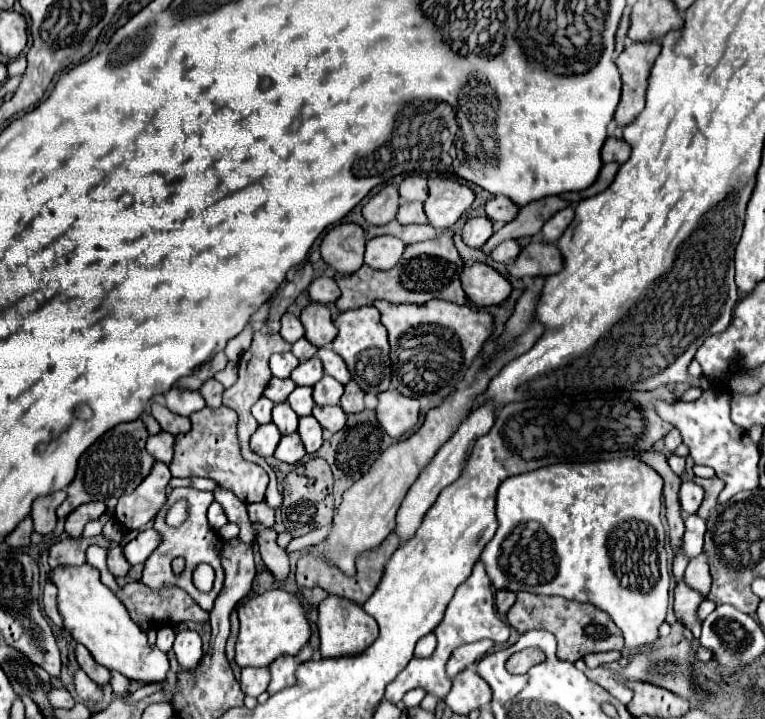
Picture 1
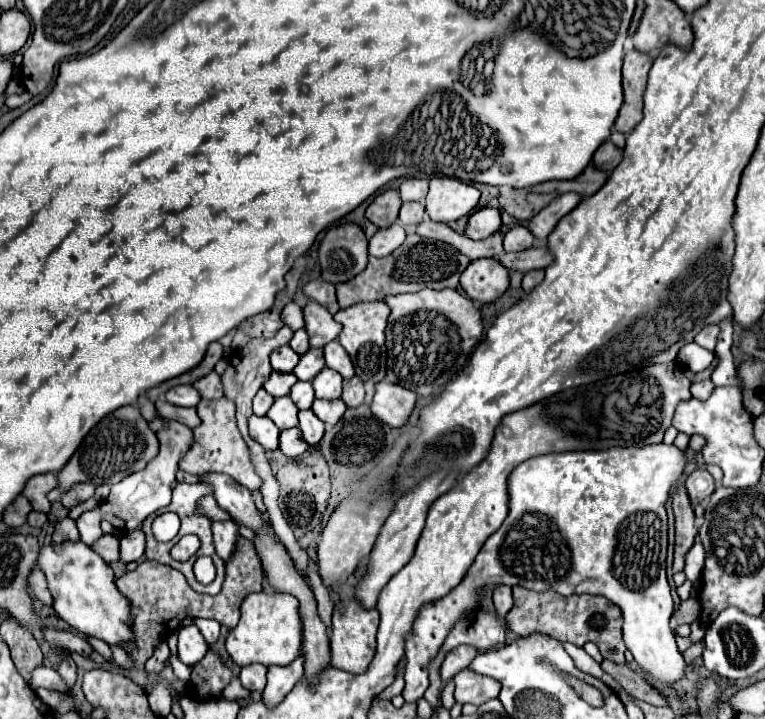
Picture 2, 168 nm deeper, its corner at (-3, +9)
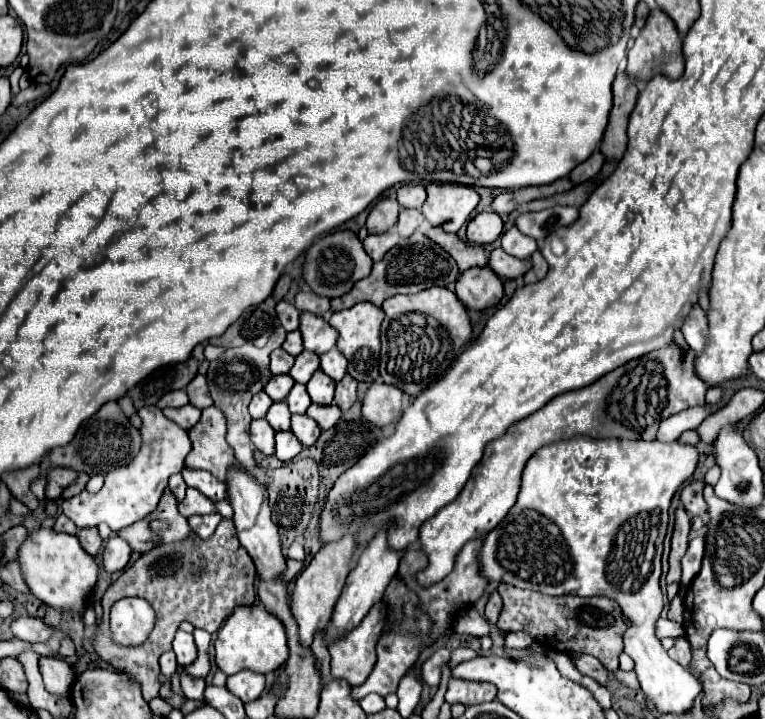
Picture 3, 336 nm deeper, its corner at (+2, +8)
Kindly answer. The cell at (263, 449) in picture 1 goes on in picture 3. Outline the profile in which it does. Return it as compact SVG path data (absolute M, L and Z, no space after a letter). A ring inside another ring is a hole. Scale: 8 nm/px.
M255 419L251 421L251 441L253 445L263 453L263 455L273 455L275 453L275 431L267 423L267 419Z

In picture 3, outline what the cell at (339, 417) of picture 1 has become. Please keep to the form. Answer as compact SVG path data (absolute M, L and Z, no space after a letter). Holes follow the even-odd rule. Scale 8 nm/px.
M311 403L309 409L307 409L307 415L311 419L315 419L321 429L331 429L339 421L341 409L337 405L317 405L317 403Z

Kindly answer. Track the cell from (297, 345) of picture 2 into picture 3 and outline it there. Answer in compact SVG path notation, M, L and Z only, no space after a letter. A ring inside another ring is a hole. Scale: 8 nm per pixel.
M291 331L287 333L287 339L283 343L283 349L287 353L291 353L293 357L297 357L301 351L303 351L303 341L301 341L301 333L299 331Z

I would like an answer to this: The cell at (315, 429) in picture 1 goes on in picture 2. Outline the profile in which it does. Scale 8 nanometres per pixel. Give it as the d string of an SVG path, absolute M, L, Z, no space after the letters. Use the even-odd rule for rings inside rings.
M302 410L298 412L298 428L302 430L302 436L304 440L310 444L310 446L316 446L322 436L324 436L324 422L312 412L312 410Z

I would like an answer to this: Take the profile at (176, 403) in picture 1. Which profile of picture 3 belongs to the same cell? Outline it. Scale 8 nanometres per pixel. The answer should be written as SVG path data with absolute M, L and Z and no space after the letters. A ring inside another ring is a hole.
M169 391L169 393L165 393L157 401L157 407L159 409L165 409L165 407L183 407L185 403L189 403L189 397L187 397L185 391Z

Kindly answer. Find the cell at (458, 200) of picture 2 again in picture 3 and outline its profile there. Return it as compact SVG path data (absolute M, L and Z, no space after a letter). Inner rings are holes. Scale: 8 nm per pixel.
M429 183L423 215L431 225L457 233L473 213L477 203L479 195L473 187L457 183Z

